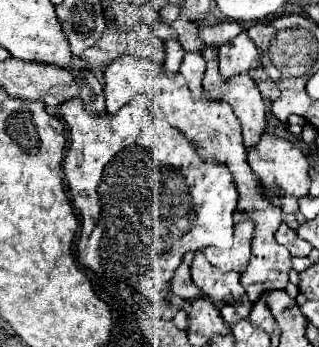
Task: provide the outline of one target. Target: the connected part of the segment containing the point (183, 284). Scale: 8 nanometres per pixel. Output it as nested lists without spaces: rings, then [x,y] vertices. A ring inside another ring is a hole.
[[[186,252],[182,258],[182,264],[176,268],[172,280],[170,280],[170,290],[168,294],[176,294],[184,300],[188,298],[198,298],[200,290],[194,286],[192,278],[190,278],[190,264],[192,264],[192,252]]]

